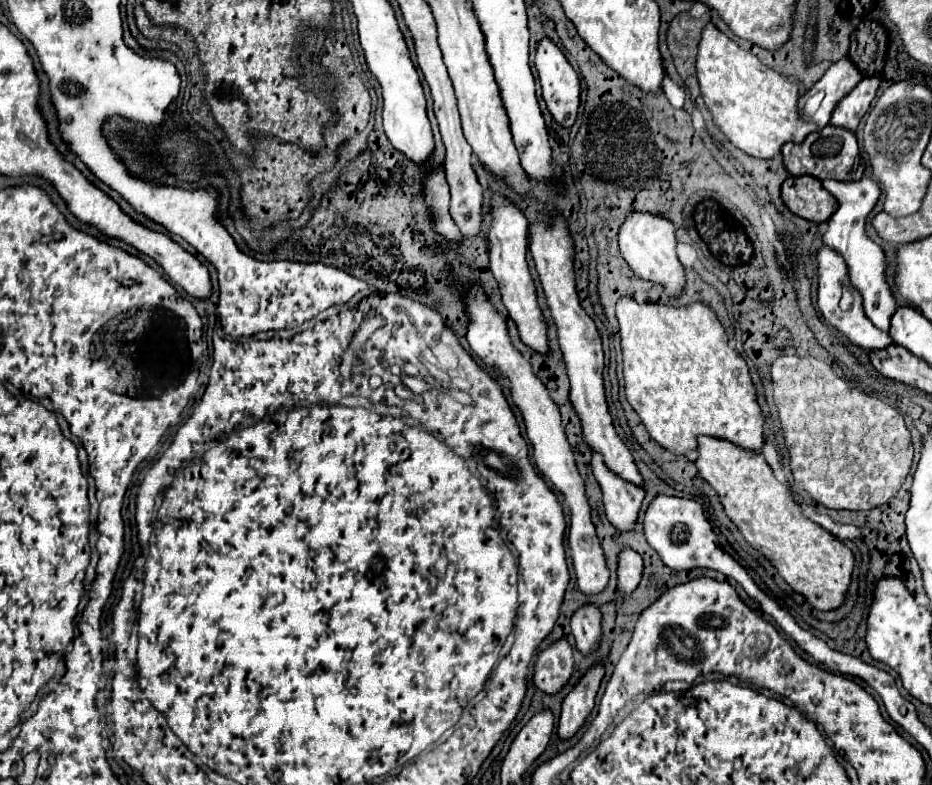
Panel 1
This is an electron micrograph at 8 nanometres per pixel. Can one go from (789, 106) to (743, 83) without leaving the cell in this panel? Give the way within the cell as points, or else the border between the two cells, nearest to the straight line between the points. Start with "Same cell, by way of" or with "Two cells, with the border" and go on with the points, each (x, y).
Same cell, by way of (764, 96)

